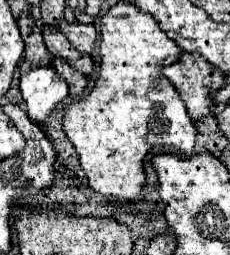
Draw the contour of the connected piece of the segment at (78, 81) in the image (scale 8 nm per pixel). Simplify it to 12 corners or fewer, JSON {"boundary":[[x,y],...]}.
{"boundary":[[56,57],[52,67],[66,79],[72,97],[82,97],[88,81]]}

